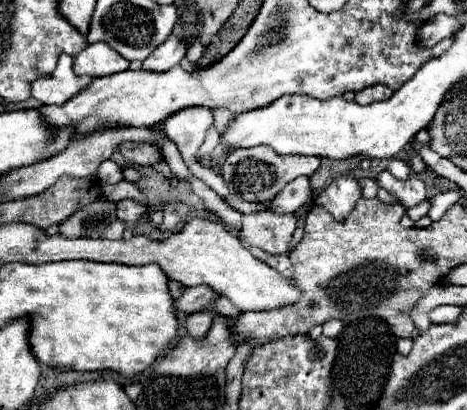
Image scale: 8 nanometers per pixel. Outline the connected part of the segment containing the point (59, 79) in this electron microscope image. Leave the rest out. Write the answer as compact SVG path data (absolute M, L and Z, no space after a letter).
M62 54L50 76L40 76L32 82L32 96L42 104L64 104L90 84L90 76L76 76L70 66L70 56Z

